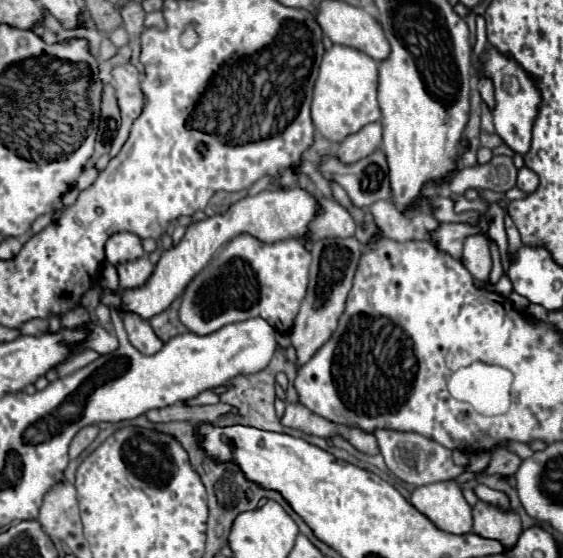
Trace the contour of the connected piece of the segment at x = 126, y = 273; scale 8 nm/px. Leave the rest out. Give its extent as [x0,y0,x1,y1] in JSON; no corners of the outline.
[117,257,153,289]

